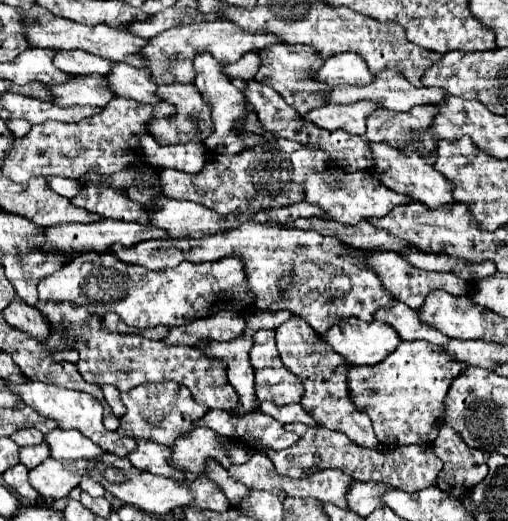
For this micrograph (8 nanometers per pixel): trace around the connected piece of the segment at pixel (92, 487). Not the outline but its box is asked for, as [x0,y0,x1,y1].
[81,476,105,498]

